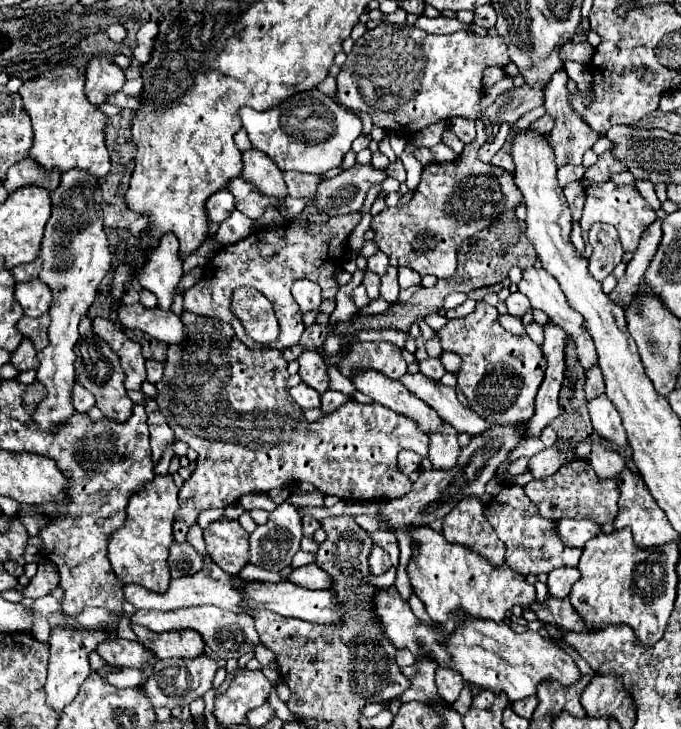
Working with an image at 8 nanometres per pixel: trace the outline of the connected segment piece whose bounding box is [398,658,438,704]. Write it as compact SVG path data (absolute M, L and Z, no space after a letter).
M418 658L416 668L418 668L418 674L412 678L412 688L408 692L404 692L402 696L398 696L400 704L414 700L426 702L426 700L438 696L436 694L436 684L434 684L436 664L430 658Z

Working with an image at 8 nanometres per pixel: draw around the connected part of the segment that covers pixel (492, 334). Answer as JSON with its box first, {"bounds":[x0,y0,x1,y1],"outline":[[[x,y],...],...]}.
{"bounds":[438,302,546,424],"outline":[[[478,302],[476,310],[464,318],[448,320],[438,332],[442,348],[462,358],[458,370],[458,388],[470,402],[470,408],[488,424],[526,424],[534,414],[534,398],[546,370],[546,358],[528,334],[510,334],[498,322],[498,310]]]}

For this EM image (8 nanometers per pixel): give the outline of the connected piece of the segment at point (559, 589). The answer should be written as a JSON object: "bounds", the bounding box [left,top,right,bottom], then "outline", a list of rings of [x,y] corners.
{"bounds":[548,568,580,598],"outline":[[[558,568],[558,570],[552,570],[548,574],[548,592],[550,596],[554,598],[566,598],[570,594],[570,588],[574,586],[574,582],[580,580],[580,572],[578,568]]]}

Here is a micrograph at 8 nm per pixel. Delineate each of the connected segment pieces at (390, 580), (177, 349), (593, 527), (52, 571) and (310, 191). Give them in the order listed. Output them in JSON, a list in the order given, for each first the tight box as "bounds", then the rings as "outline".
[{"bounds":[370,566,396,588],"outline":[[[392,566],[386,574],[382,574],[382,576],[370,576],[370,584],[374,584],[374,588],[388,588],[388,586],[392,586],[394,584],[394,580],[396,580],[396,566]]]},{"bounds":[156,312,428,542],"outline":[[[192,312],[180,314],[186,336],[182,344],[168,346],[168,358],[164,362],[164,376],[156,382],[156,402],[166,416],[168,426],[174,430],[174,438],[186,442],[198,452],[196,470],[192,478],[180,488],[180,508],[174,516],[174,540],[184,542],[186,532],[202,510],[226,508],[250,492],[270,492],[272,488],[296,486],[300,482],[314,484],[324,494],[334,494],[342,500],[390,500],[410,492],[412,482],[396,468],[396,456],[400,450],[414,450],[420,456],[428,454],[428,434],[414,424],[408,416],[402,416],[382,404],[360,404],[348,400],[342,408],[322,416],[322,420],[306,422],[302,408],[290,400],[288,392],[288,362],[278,348],[248,348],[236,336],[234,328],[208,316]]]},{"bounds":[556,520,600,548],"outline":[[[558,520],[556,532],[560,538],[576,548],[584,548],[584,544],[600,534],[600,526],[592,520]]]},{"bounds":[22,560,58,598],"outline":[[[42,560],[38,564],[38,572],[36,576],[30,580],[30,584],[22,590],[22,596],[26,598],[40,598],[46,596],[50,590],[54,590],[58,586],[58,570],[54,568],[54,564],[50,564],[48,560]]]},{"bounds":[284,172,322,200],"outline":[[[284,172],[284,180],[286,180],[288,192],[290,192],[288,196],[310,200],[322,178],[314,176],[314,174],[302,174],[302,172]]]}]

